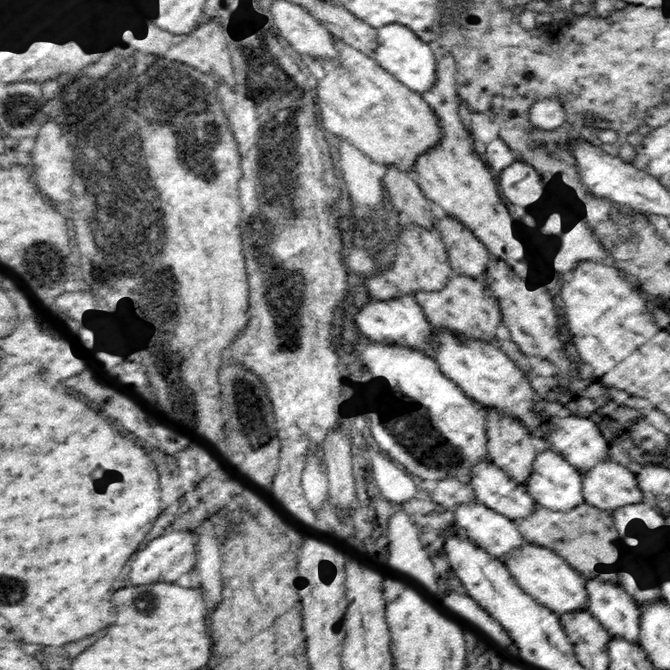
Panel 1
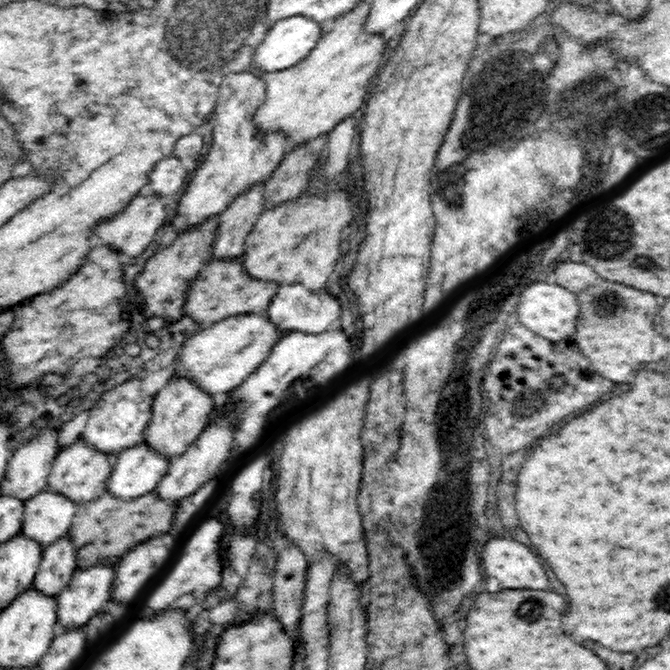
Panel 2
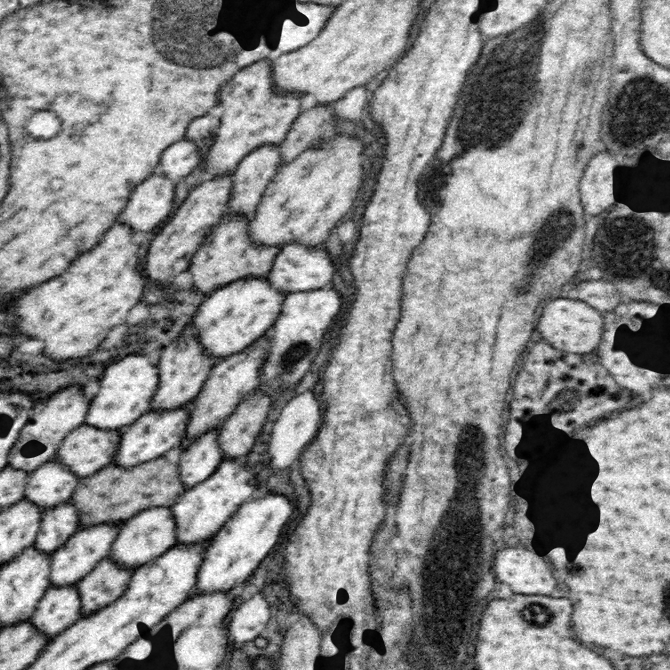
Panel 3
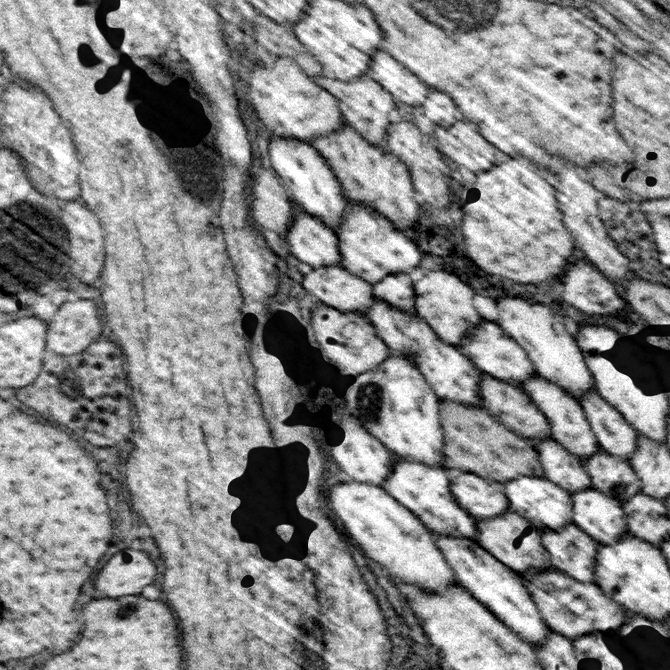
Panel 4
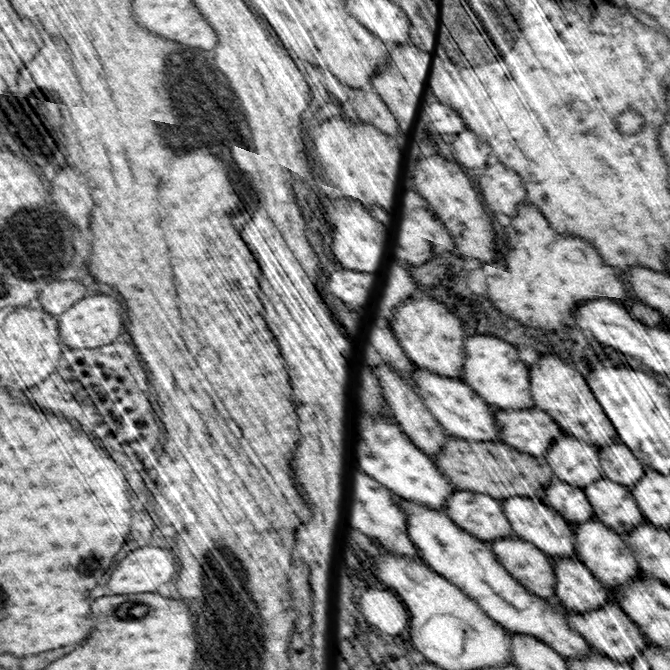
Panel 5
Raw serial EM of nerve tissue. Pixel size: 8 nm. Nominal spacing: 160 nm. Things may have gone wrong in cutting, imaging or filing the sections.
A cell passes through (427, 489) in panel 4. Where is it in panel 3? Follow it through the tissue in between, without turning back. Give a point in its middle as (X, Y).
(157, 588)

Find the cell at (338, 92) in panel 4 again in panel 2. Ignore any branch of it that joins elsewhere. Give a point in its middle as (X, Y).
(235, 223)

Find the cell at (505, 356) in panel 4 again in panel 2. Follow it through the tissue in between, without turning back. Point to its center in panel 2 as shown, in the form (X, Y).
(120, 422)

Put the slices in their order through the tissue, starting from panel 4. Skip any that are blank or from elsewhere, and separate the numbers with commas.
4, 5, 3, 2, 1

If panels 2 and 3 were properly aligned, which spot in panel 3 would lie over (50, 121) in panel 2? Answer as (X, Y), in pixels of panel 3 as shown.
(46, 117)

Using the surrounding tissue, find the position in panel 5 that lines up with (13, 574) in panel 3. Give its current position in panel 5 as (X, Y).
(631, 568)

